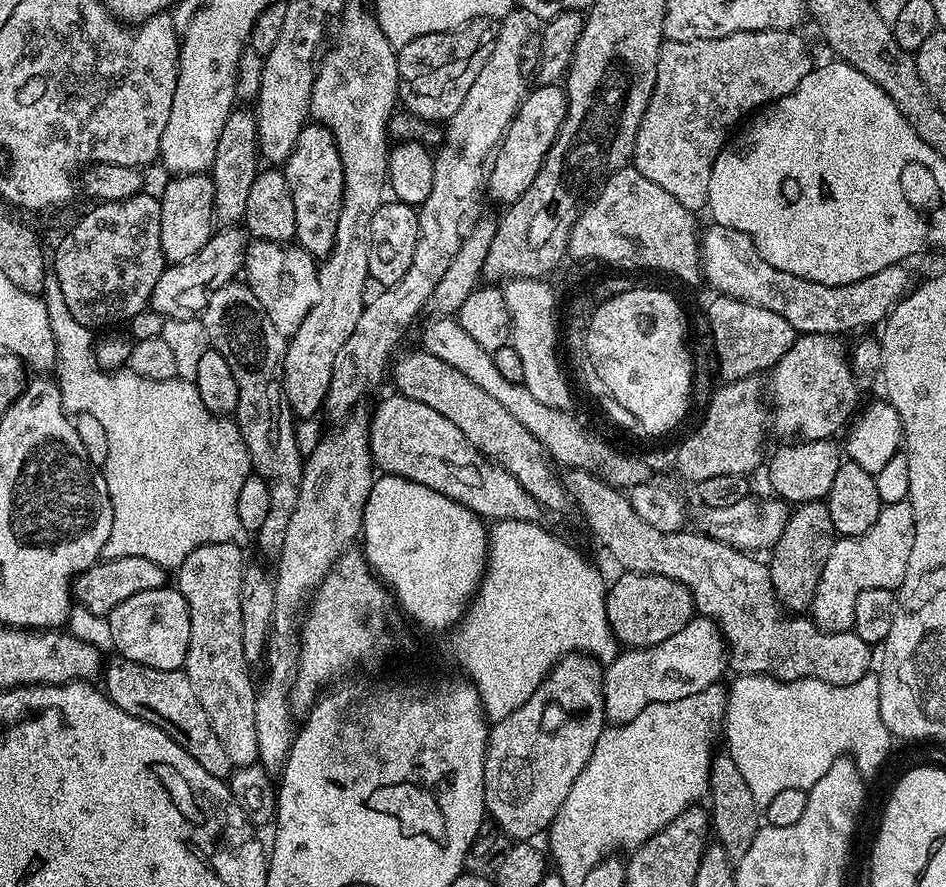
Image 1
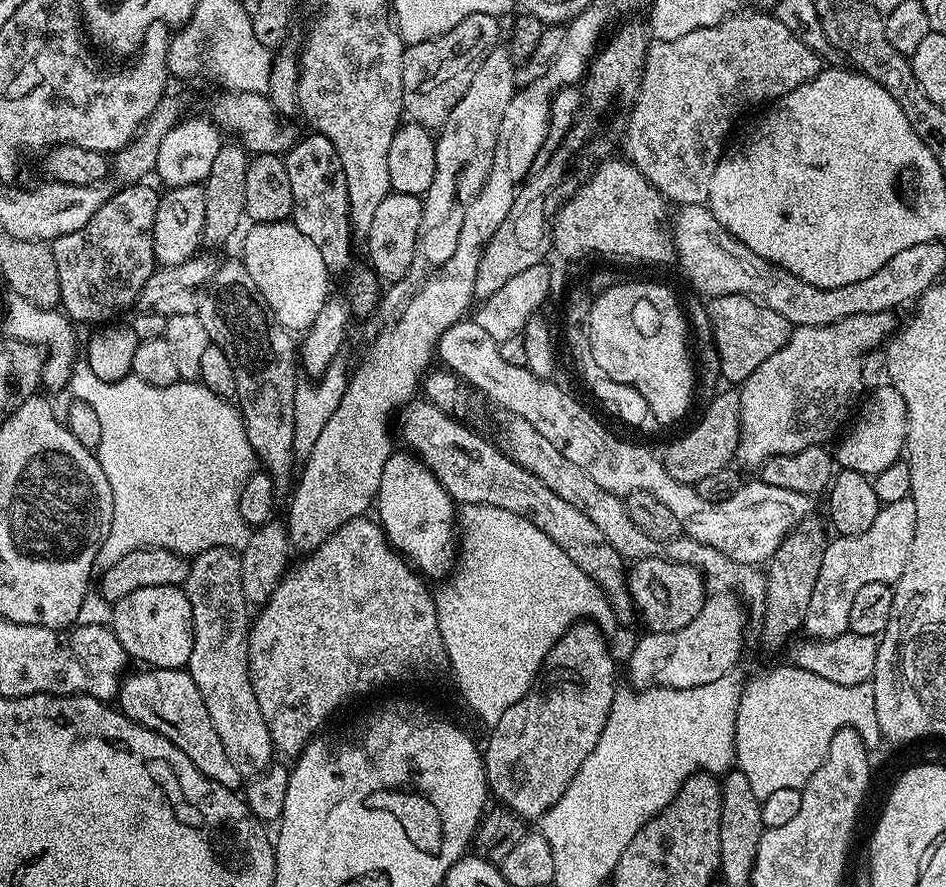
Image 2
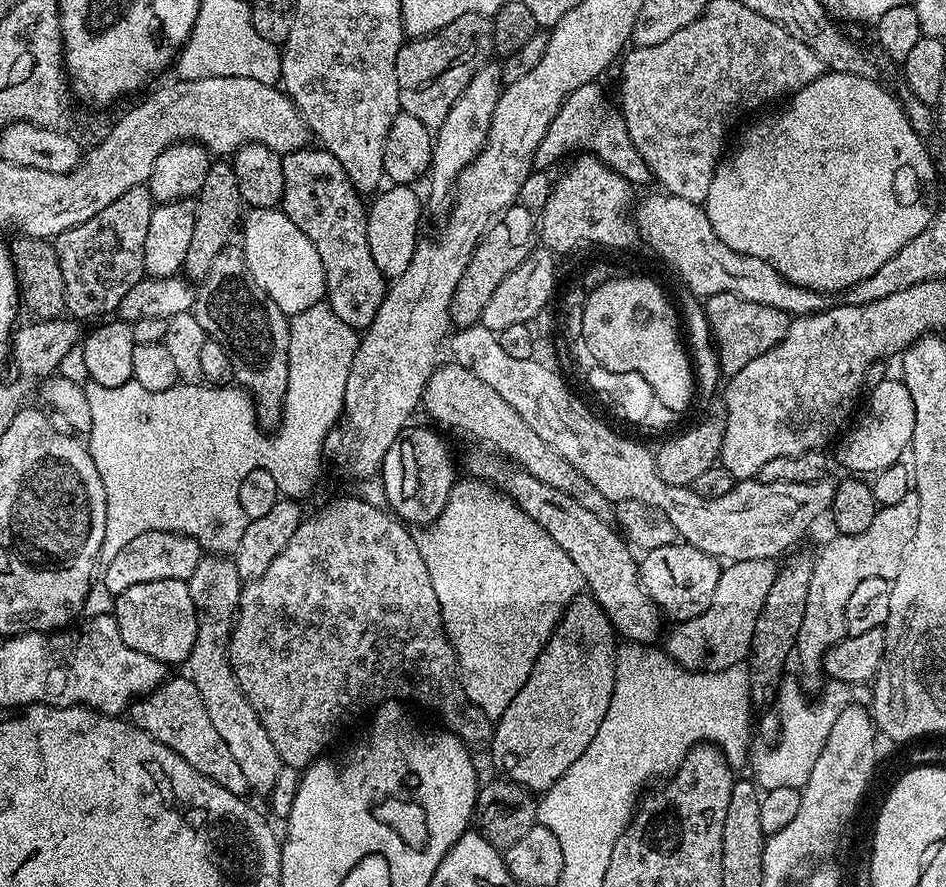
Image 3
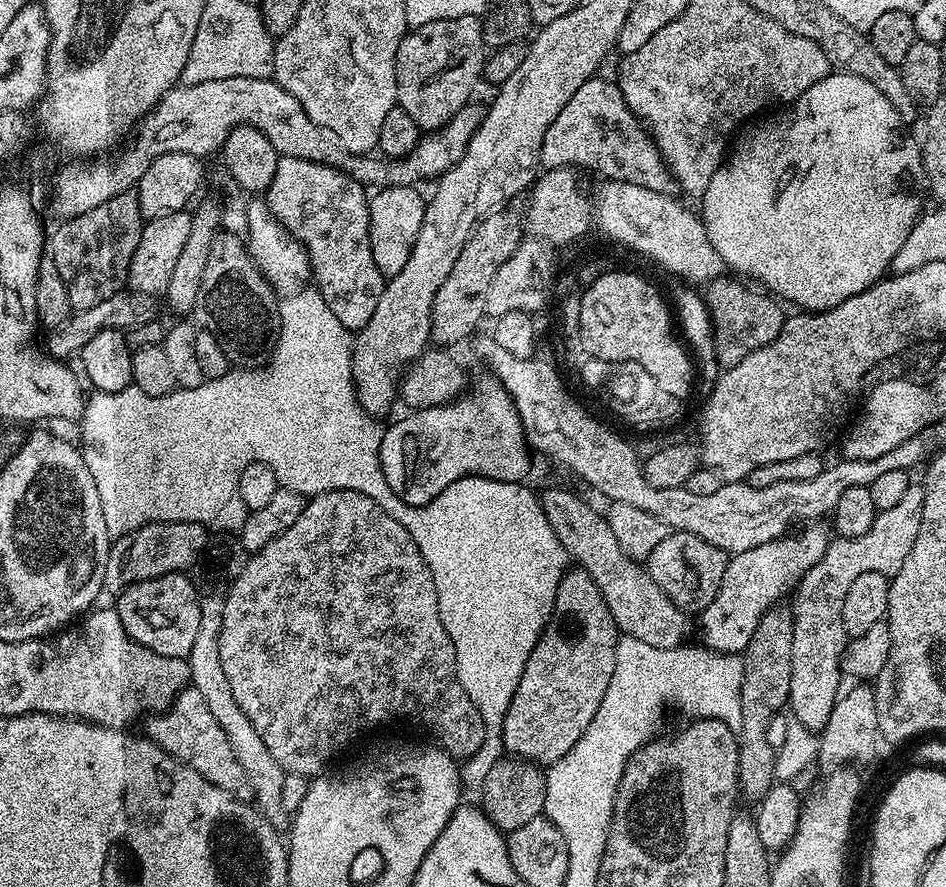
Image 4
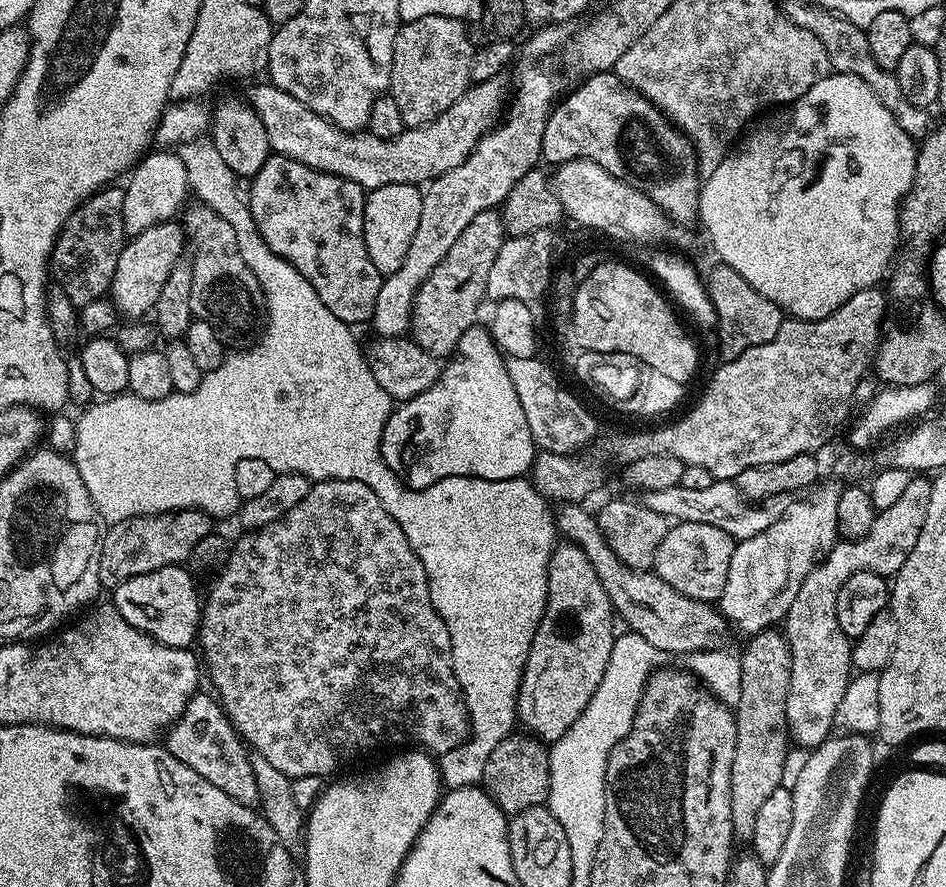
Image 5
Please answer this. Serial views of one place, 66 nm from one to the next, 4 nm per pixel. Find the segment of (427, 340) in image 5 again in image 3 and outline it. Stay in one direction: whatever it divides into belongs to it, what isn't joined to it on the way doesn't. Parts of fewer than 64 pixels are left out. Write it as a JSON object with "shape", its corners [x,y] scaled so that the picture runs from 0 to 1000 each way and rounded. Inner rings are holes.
{"shape":[[[547,228],[513,260],[504,273],[495,297],[493,309],[484,318],[484,327],[480,327],[476,361],[483,371],[496,370],[511,357],[514,340],[518,340],[518,331],[526,327],[531,313],[539,309],[561,286],[564,278],[564,239],[553,228]]]}

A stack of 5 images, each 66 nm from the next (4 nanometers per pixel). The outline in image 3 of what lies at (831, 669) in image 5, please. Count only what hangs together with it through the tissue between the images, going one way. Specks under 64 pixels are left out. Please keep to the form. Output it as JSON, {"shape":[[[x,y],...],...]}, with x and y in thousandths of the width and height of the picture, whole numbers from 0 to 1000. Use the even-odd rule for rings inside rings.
{"shape":[[[967,552],[960,554],[956,561],[945,569],[937,569],[927,576],[924,589],[920,589],[916,598],[906,604],[881,603],[881,609],[862,628],[856,647],[856,665],[852,669],[852,690],[848,692],[848,710],[841,716],[840,743],[846,743],[846,753],[852,761],[866,759],[871,752],[871,738],[894,716],[892,689],[894,679],[899,679],[899,670],[907,662],[907,656],[914,652],[932,652],[943,655],[953,643],[953,625],[958,625],[958,616],[962,616],[962,607],[966,607],[966,598],[970,598],[970,557]]]}

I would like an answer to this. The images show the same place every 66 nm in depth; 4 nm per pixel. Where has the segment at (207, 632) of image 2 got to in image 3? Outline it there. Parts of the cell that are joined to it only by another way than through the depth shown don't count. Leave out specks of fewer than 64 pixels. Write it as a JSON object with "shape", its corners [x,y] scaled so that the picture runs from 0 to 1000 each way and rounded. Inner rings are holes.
{"shape":[[[237,625],[212,626],[205,647],[201,647],[197,657],[209,701],[205,733],[201,733],[197,745],[198,761],[205,773],[209,773],[209,782],[214,782],[214,791],[218,795],[218,805],[222,805],[226,823],[230,823],[235,837],[239,837],[247,859],[252,859],[263,890],[267,894],[272,893],[275,900],[282,899],[298,865],[296,851],[294,846],[290,846],[290,837],[285,837],[281,821],[277,814],[273,814],[273,805],[268,805],[268,798],[255,778],[241,741],[241,725],[245,718],[245,706],[249,702],[256,662],[249,632]]]}

